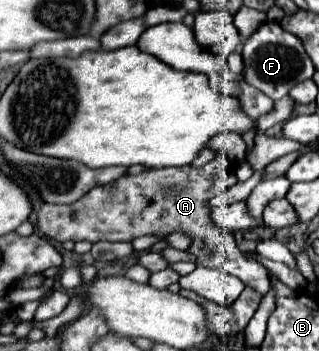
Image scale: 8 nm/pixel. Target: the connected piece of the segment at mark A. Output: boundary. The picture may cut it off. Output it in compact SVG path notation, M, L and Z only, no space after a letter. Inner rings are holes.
M216 152L216 160L208 162L202 168L180 166L180 168L150 168L138 176L122 176L120 180L96 186L86 196L72 204L42 204L38 212L38 230L46 238L54 238L58 242L66 240L88 240L88 242L132 242L138 236L158 234L166 236L174 230L182 230L192 236L192 246L187 250L198 258L200 266L220 268L244 284L252 286L260 294L268 292L270 278L264 266L258 262L246 260L244 252L238 250L230 232L222 232L222 228L210 216L208 200L220 192L220 188L230 188L238 181L235 163L229 162L224 152ZM84 236L130 236L130 238L84 238Z

